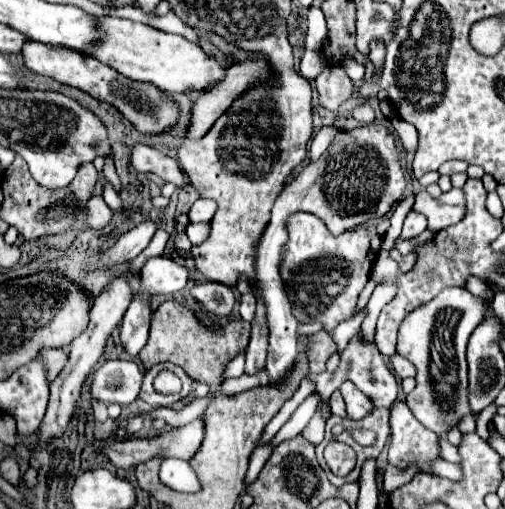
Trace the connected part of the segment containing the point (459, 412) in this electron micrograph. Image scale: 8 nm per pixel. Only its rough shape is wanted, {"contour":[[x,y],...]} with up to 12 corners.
{"contour":[[443,289],[399,327],[405,403],[439,437],[469,407],[465,347],[489,301]]}

